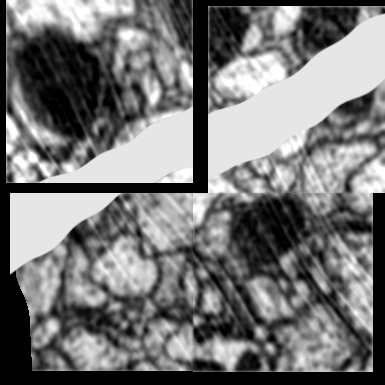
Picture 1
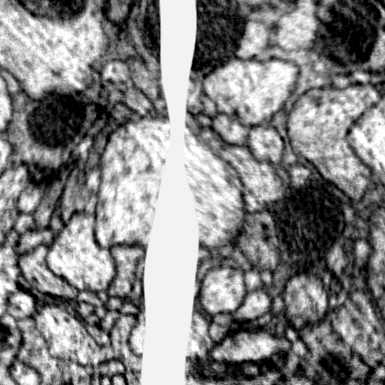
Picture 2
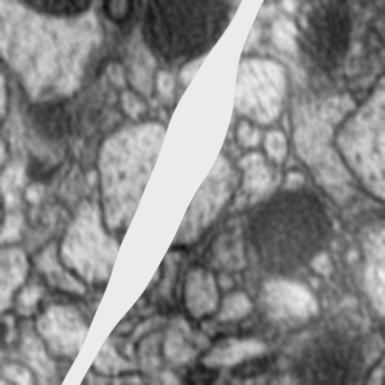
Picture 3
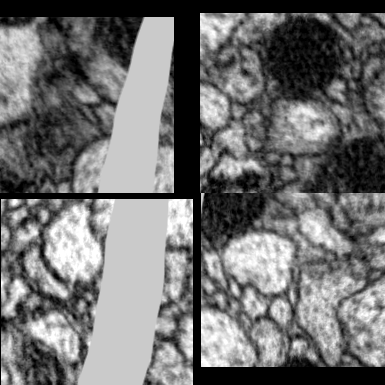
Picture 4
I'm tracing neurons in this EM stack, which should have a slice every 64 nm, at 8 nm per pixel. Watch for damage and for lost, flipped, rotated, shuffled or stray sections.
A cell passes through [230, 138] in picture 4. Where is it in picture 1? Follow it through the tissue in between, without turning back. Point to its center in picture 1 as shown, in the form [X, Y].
[212, 299]

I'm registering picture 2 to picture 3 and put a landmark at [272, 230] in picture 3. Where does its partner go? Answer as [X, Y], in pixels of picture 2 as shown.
[296, 226]

